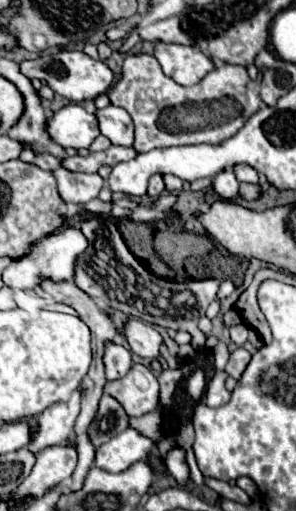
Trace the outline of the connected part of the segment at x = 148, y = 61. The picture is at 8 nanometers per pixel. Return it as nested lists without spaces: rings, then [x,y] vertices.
[[[128,54],[122,66],[120,78],[112,84],[108,92],[112,104],[124,108],[136,126],[136,148],[138,152],[148,152],[154,148],[168,148],[168,146],[188,146],[188,144],[212,144],[218,146],[224,140],[232,138],[246,120],[260,108],[260,94],[258,94],[258,82],[254,82],[244,66],[232,66],[224,64],[216,70],[212,70],[204,80],[200,80],[194,86],[180,86],[172,78],[168,78],[158,60],[150,54]]]

